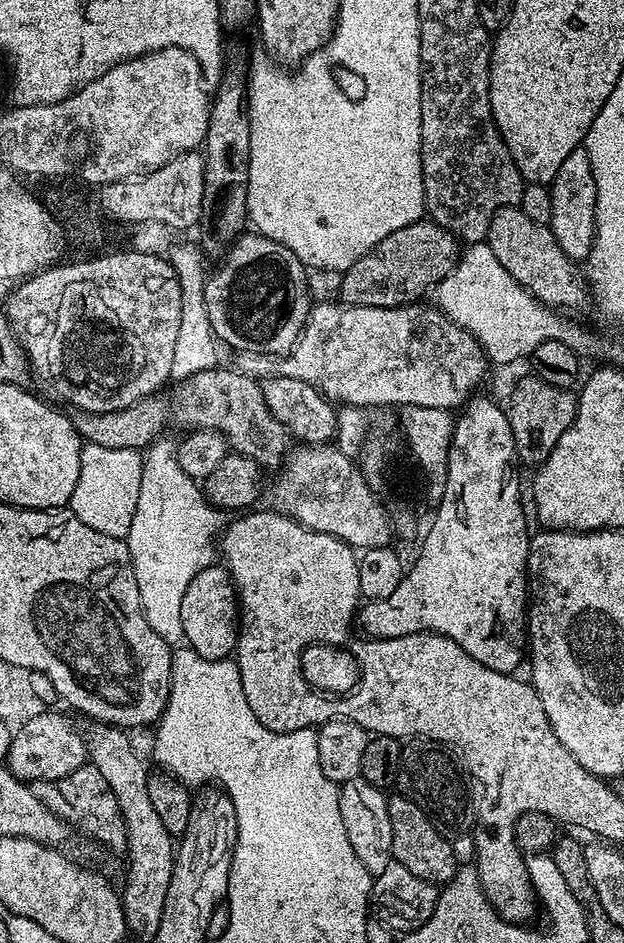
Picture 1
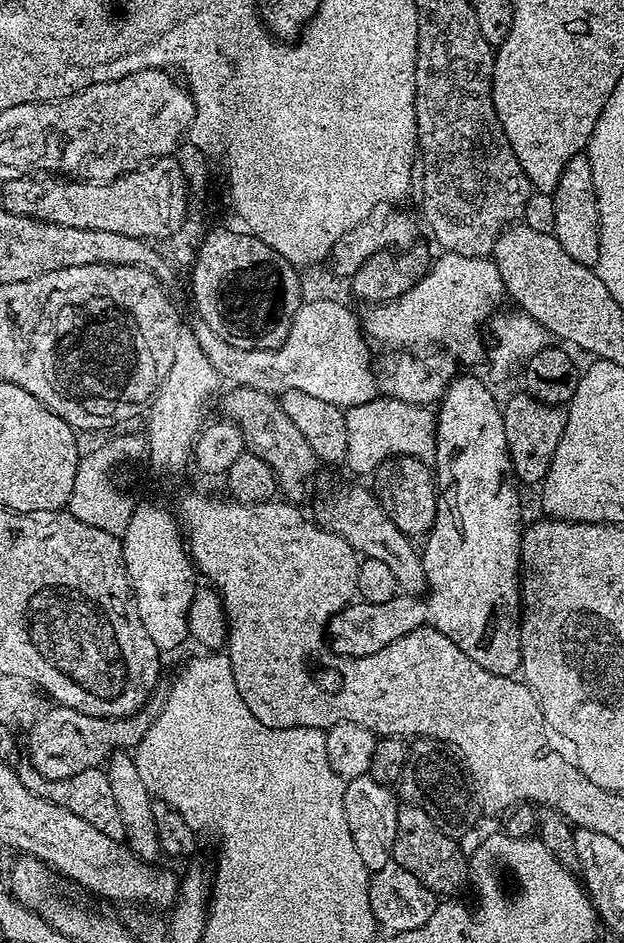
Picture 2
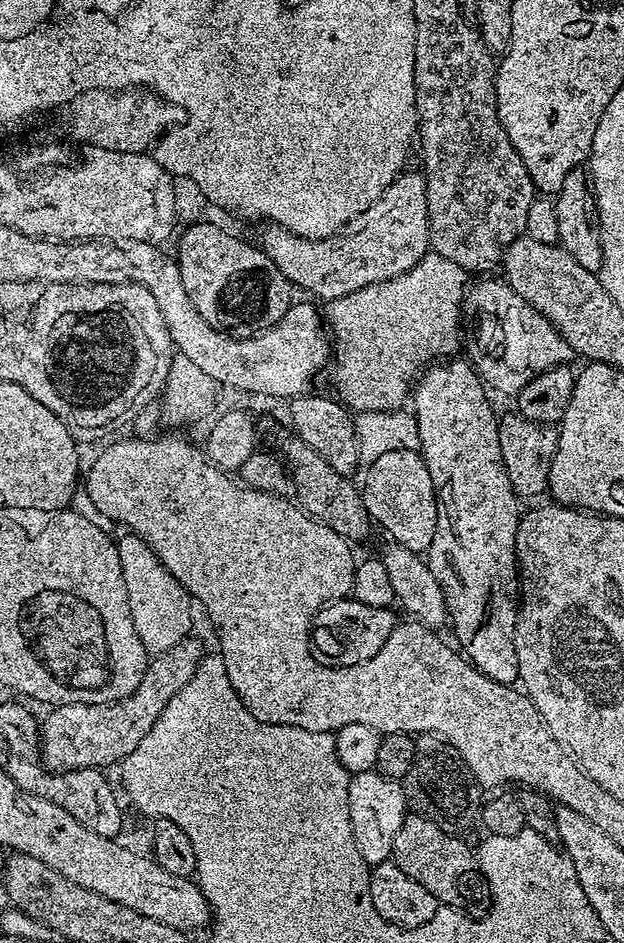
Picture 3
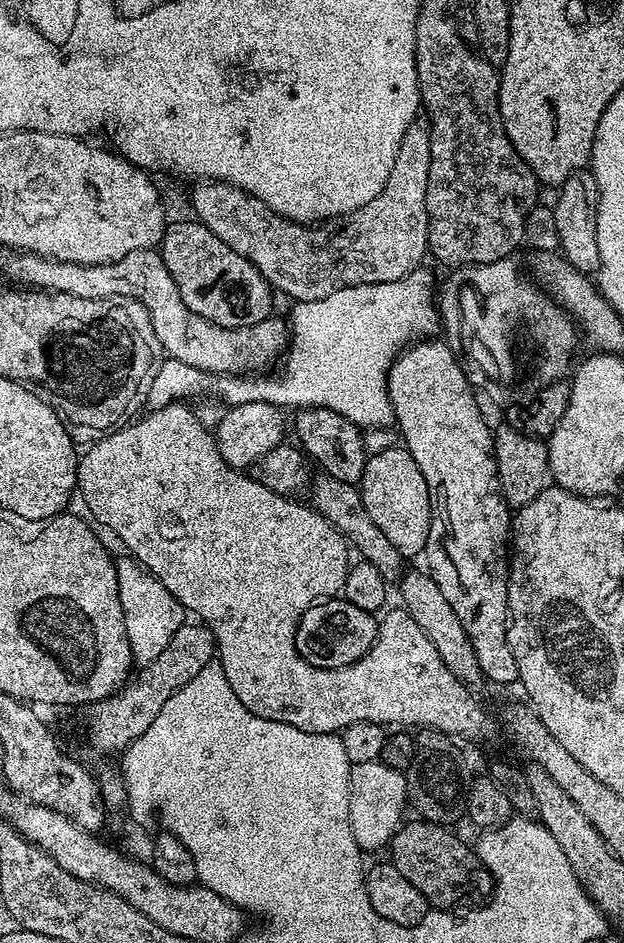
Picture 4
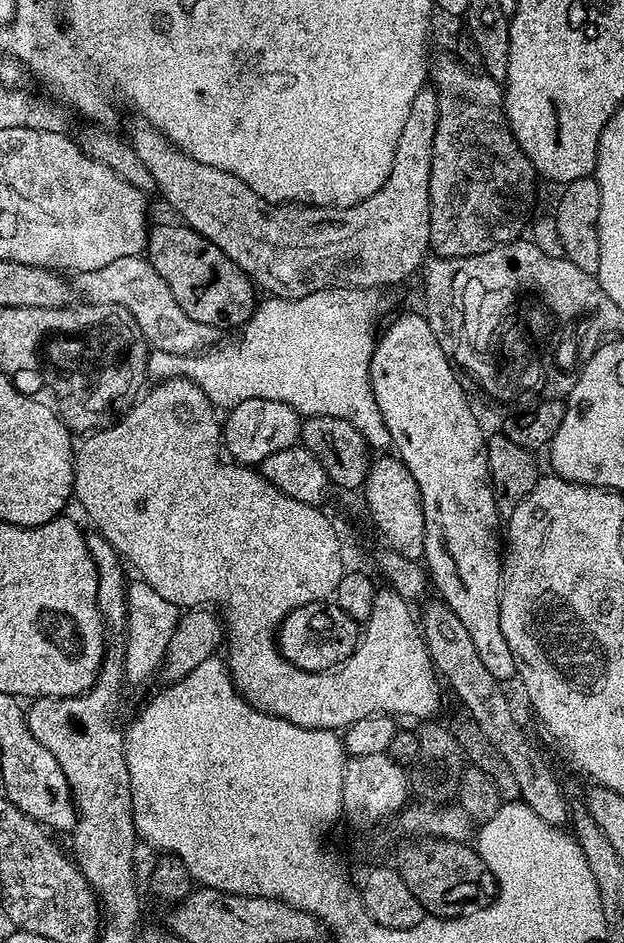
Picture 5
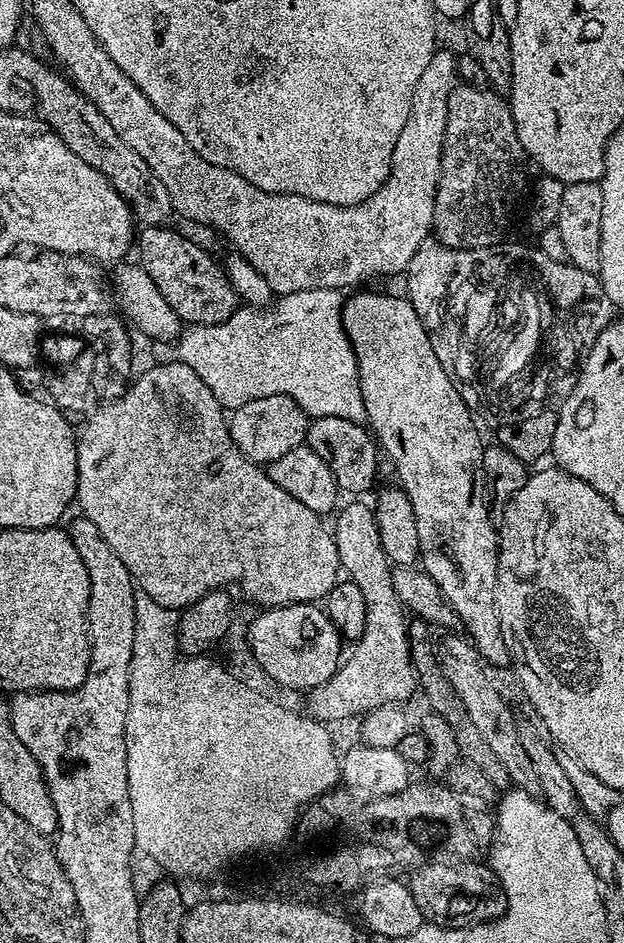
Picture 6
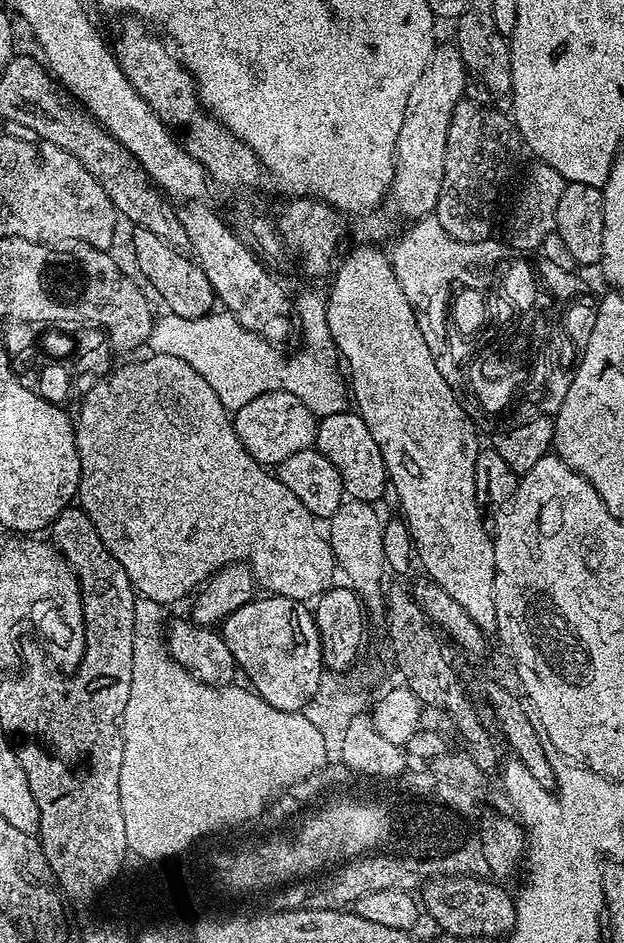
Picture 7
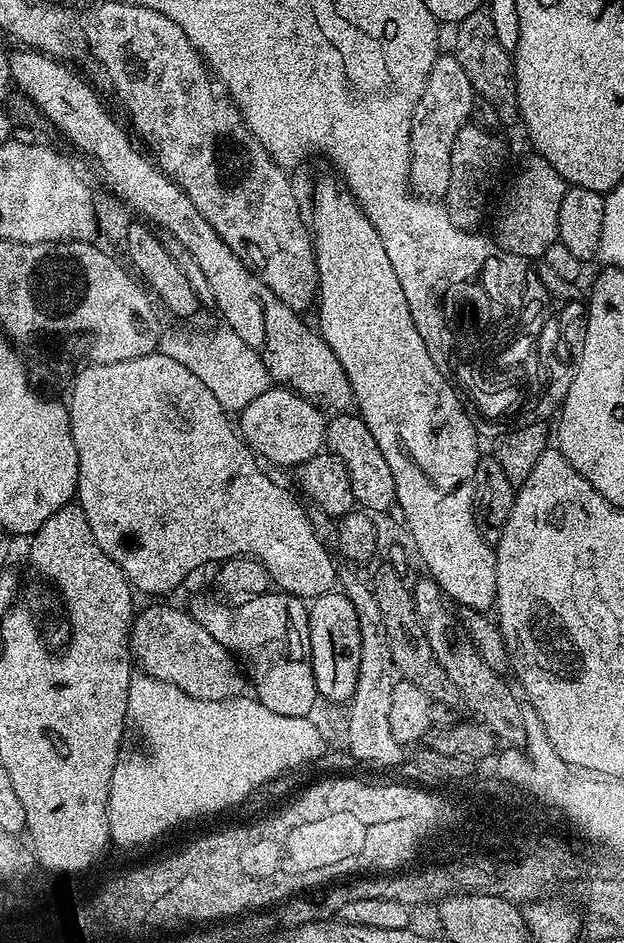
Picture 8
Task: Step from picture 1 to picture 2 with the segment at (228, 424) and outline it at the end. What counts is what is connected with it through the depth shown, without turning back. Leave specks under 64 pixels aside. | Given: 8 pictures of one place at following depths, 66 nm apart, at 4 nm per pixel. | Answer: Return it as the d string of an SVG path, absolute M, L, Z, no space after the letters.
M232 386L227 390L228 393L227 391L223 393L223 396L225 395L223 415L242 430L245 449L258 454L262 462L272 467L279 491L285 492L283 495L289 501L301 502L300 500L306 499L316 484L316 467L318 467L316 452L310 446L310 442L302 438L298 426L290 422L286 410L282 410L279 399L273 393L253 388Z

